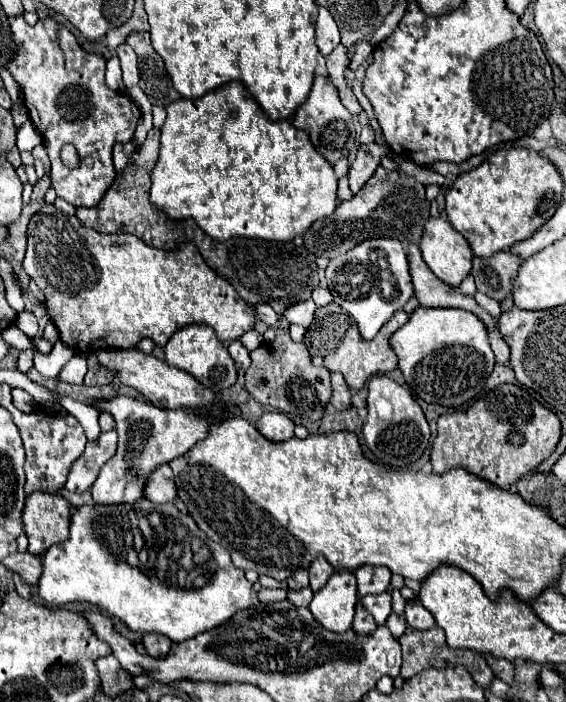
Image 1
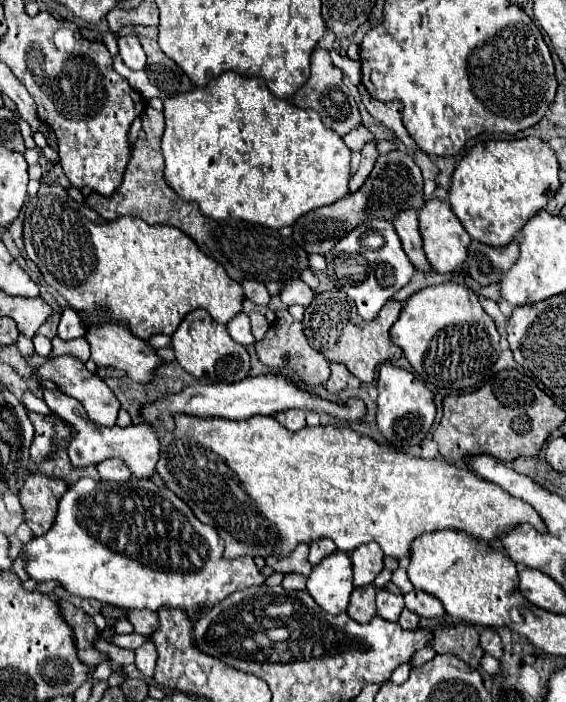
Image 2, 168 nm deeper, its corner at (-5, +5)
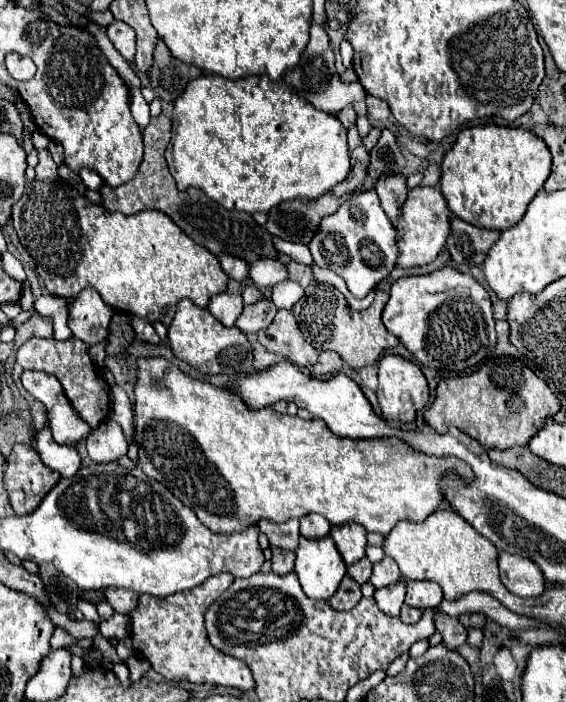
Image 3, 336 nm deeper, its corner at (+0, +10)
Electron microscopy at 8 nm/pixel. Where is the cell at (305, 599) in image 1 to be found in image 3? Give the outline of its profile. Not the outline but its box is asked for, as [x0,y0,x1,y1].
[271,546,293,574]

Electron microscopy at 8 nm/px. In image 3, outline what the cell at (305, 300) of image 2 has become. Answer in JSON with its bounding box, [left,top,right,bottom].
[249,258,287,288]

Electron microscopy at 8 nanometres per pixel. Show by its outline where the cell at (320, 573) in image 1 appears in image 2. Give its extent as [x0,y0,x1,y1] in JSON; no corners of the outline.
[308,539,336,565]

